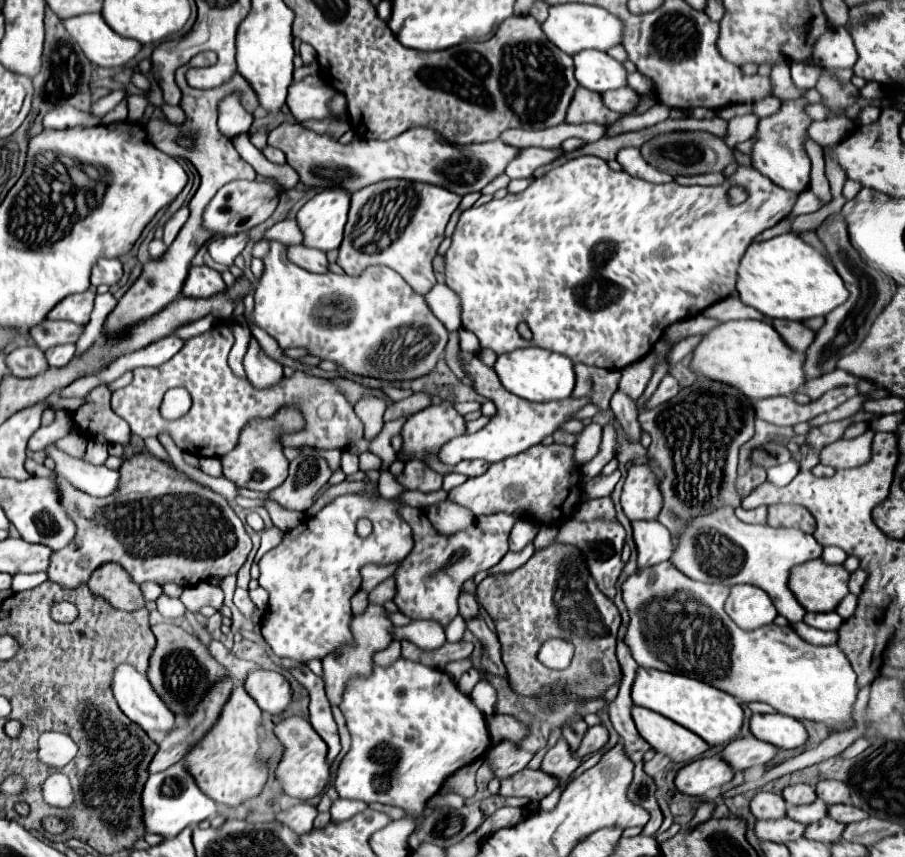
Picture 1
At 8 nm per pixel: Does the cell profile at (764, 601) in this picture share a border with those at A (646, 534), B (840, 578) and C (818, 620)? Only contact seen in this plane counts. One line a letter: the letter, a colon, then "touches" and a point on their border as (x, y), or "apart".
A: apart
B: apart
C: apart

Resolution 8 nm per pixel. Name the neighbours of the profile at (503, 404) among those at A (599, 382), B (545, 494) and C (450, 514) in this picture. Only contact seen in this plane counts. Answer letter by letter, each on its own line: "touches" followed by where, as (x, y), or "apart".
A: touches (581, 397)
B: touches (515, 454)
C: apart

